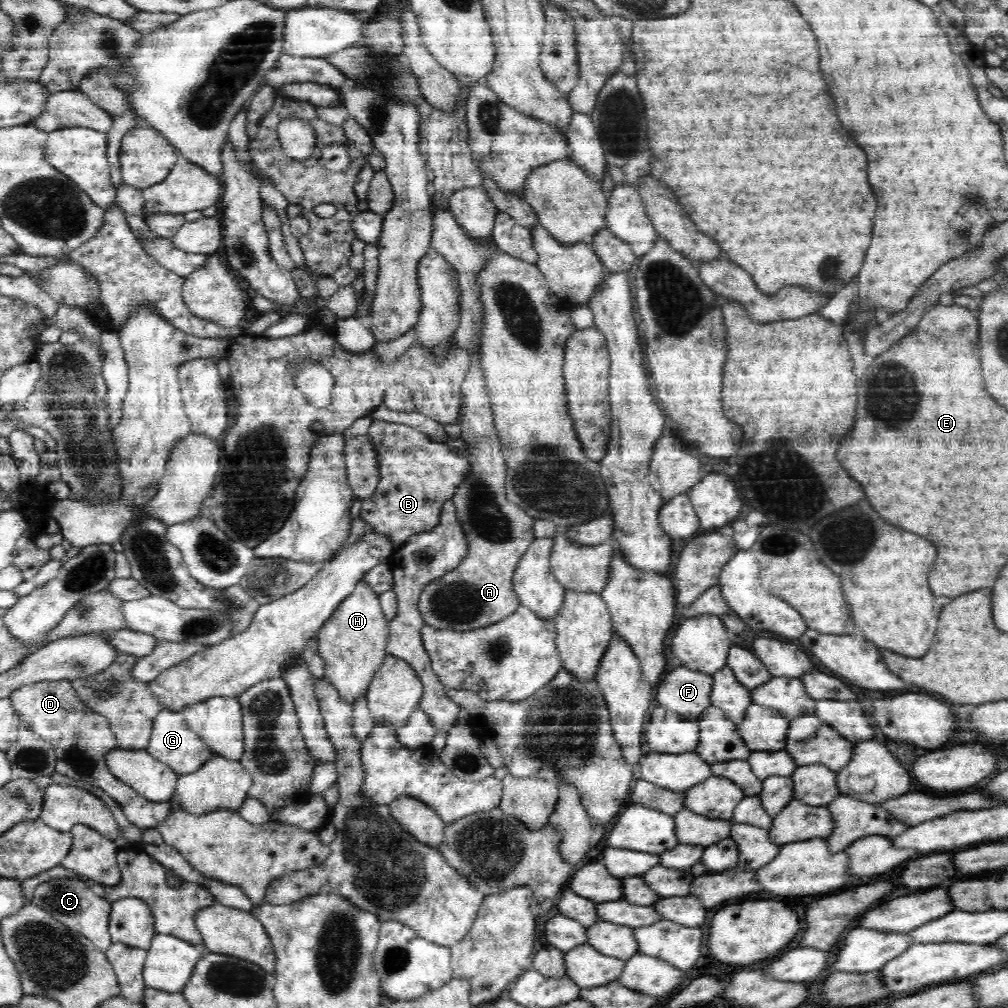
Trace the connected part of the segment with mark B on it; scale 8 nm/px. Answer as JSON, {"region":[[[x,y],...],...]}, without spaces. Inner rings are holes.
{"region":[[[375,420],[367,432],[372,437],[376,455],[378,455],[378,471],[380,479],[374,494],[362,501],[359,517],[368,527],[374,527],[380,534],[390,535],[392,546],[401,545],[415,534],[432,530],[439,522],[444,503],[452,499],[456,489],[466,480],[471,472],[471,461],[462,453],[449,447],[446,442],[439,443],[430,439],[427,434],[404,424],[391,424]]]}

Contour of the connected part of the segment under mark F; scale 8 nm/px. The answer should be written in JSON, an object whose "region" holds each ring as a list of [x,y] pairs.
{"region":[[[680,665],[666,674],[654,689],[658,691],[656,702],[665,709],[698,719],[710,708],[714,685],[712,675]]]}

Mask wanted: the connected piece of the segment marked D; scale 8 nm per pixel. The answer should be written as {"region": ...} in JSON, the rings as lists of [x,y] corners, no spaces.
{"region":[[[70,682],[30,683],[28,686],[18,687],[17,690],[14,690],[9,695],[9,700],[12,701],[20,718],[52,745],[57,759],[55,771],[58,774],[90,783],[105,790],[117,801],[127,819],[138,828],[152,828],[162,820],[166,820],[168,814],[173,811],[168,801],[149,801],[110,772],[105,757],[108,752],[118,748],[115,734],[110,728],[108,719],[88,708],[77,697],[77,693]]]}

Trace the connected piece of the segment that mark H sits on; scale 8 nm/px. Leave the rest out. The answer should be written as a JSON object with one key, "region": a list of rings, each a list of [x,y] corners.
{"region":[[[362,578],[315,637],[321,658],[324,659],[325,679],[340,693],[342,701],[354,705],[355,701],[367,697],[374,674],[388,656],[388,636],[389,622],[380,607],[378,594]]]}

